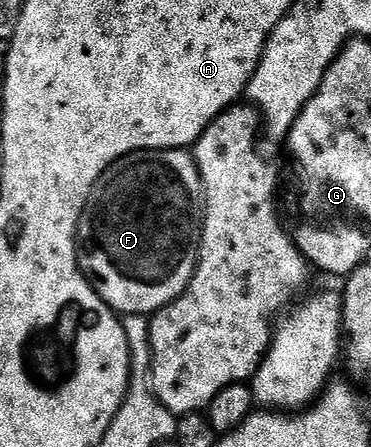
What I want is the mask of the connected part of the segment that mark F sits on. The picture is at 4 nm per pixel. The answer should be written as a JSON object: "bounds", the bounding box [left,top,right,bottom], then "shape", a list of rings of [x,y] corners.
{"bounds":[78,150,204,316],"shape":[[[189,150],[176,151],[138,151],[135,155],[126,155],[118,159],[98,178],[98,184],[92,189],[90,200],[82,211],[78,222],[78,265],[86,274],[94,292],[110,306],[119,316],[145,315],[153,316],[154,312],[167,307],[174,299],[179,299],[184,289],[192,281],[194,270],[198,267],[198,246],[202,244],[202,217],[204,214],[204,200],[202,198],[202,178],[198,167],[194,163],[193,154]]]}

